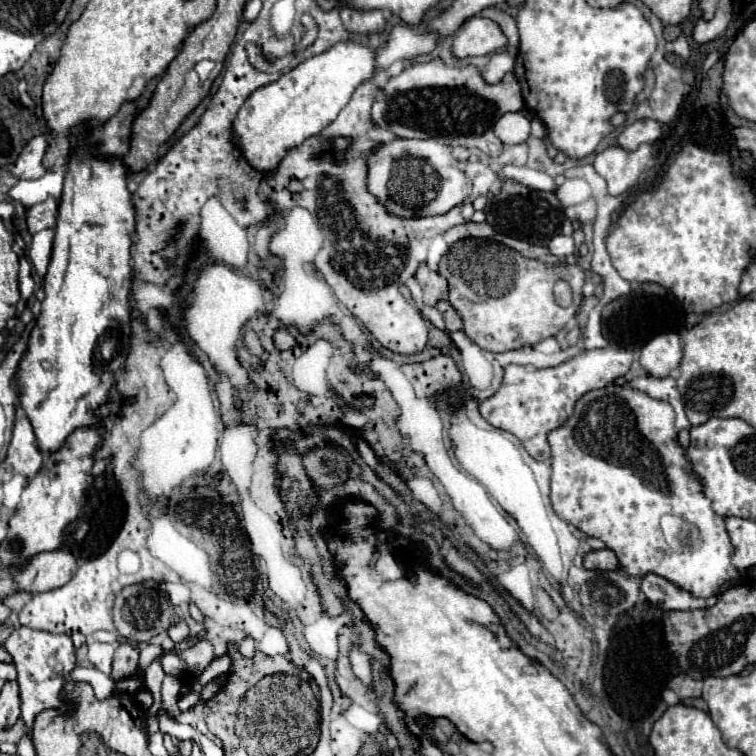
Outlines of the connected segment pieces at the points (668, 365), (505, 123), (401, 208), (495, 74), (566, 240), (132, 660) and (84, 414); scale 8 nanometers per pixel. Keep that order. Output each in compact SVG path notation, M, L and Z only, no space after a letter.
M664 333L656 335L656 339L648 341L642 347L640 365L652 375L652 377L668 377L672 369L676 369L682 361L682 347L680 337L676 333Z
M508 113L498 119L498 123L494 125L494 133L502 139L504 145L524 143L530 135L530 121L520 113Z
M396 139L380 145L368 159L368 189L390 213L400 217L420 217L438 215L460 205L470 197L472 183L460 171L448 145L434 139Z
M500 51L492 55L490 65L482 75L484 79L488 79L488 83L498 83L510 69L514 69L514 59L506 51Z
M556 235L550 243L548 243L548 249L552 255L556 257L566 257L566 255L572 255L576 251L574 247L574 239L572 237L566 237L566 235Z
M128 641L120 643L116 653L114 653L114 663L112 663L112 677L114 681L122 677L130 677L138 671L138 647L130 645Z
M86 139L80 141L76 153L68 159L68 173L64 177L64 191L62 201L58 205L58 221L56 221L56 237L54 237L54 249L52 259L48 265L48 273L44 277L44 299L42 299L42 311L36 319L36 325L28 339L28 349L18 365L18 371L14 375L14 383L18 385L18 399L20 407L24 409L26 417L30 419L34 433L36 433L36 445L40 453L52 455L56 453L66 439L80 427L98 427L100 417L94 415L104 403L110 401L112 389L114 389L114 373L124 367L128 349L130 349L130 283L132 283L132 267L130 267L130 247L134 239L134 207L132 199L126 187L126 167L120 159L112 159L112 163L100 163L100 159L92 159L92 151L86 149Z

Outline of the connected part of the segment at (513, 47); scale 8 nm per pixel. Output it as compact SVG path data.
M488 7L488 9L482 11L482 15L488 17L488 19L492 19L492 21L496 21L496 23L502 27L502 31L504 31L506 37L508 37L507 50L510 55L516 59L519 47L519 34L516 19L514 19L512 15L508 15L506 11L498 9L498 7Z

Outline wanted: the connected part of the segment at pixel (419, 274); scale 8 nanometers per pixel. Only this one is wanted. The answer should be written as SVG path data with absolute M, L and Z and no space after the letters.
M422 263L416 271L416 281L418 285L424 289L424 303L426 305L436 305L440 299L444 299L444 295L448 293L448 283L442 275L438 275L436 271L428 269L426 263Z

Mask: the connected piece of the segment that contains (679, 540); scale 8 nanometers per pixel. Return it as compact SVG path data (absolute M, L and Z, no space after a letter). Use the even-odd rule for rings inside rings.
M612 383L608 387L594 389L594 391L588 391L586 395L582 395L576 401L576 405L574 405L572 417L562 427L554 429L548 435L548 443L550 443L550 449L554 449L554 461L552 461L552 481L554 483L550 485L552 487L550 501L552 501L552 507L554 507L556 515L560 519L576 525L586 535L598 537L600 541L604 541L606 547L616 553L618 563L620 563L624 573L636 575L636 577L644 577L648 573L656 573L660 577L672 579L672 583L684 587L686 591L692 591L694 595L712 595L712 591L720 591L728 581L738 577L738 571L732 567L732 561L730 561L732 559L732 543L728 539L728 531L724 527L724 519L712 511L712 503L702 495L702 487L700 487L696 475L692 473L688 455L678 445L678 431L674 427L674 411L672 411L672 407L668 407L668 403L660 403L658 399L648 397L642 391Z

